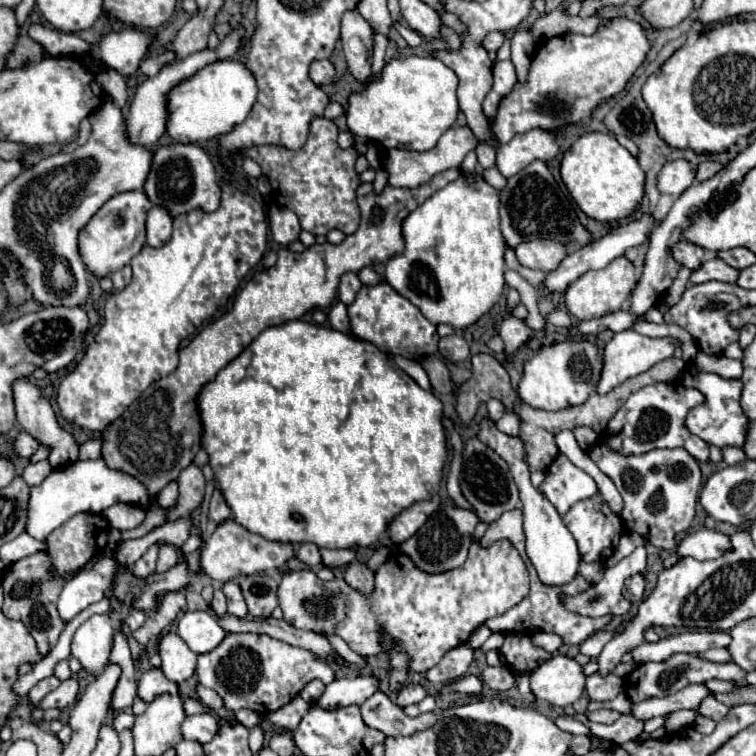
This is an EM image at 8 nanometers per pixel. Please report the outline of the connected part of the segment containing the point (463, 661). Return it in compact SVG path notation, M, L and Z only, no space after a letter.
M459 645L451 649L451 653L445 653L445 657L427 671L427 679L431 683L449 683L461 677L471 665L471 661L473 661L473 649L467 645Z

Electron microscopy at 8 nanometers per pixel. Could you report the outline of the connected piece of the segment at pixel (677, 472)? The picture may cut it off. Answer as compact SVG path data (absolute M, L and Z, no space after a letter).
M605 445L589 449L591 461L617 485L623 497L621 519L629 533L639 533L647 543L661 549L675 549L675 535L689 529L695 517L695 503L701 489L699 463L685 449L653 449L639 457L611 453Z

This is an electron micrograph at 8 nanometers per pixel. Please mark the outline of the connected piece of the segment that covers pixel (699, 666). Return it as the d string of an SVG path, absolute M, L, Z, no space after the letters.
M675 653L661 663L637 665L635 671L631 675L627 675L625 691L627 691L629 699L637 703L637 701L645 701L649 697L661 697L661 695L667 695L667 693L675 693L689 683L705 683L707 679L723 679L723 681L745 683L745 675L747 673L739 665L735 665L735 661L713 663L713 661L707 661L707 659L703 659L695 653Z

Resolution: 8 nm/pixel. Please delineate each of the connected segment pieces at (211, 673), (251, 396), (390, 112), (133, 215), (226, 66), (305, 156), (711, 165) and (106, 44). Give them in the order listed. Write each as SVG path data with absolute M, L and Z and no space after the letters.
M227 633L225 639L209 653L203 653L197 657L197 681L213 689L221 699L223 707L227 711L239 711L239 709L251 709L259 715L267 715L271 711L277 711L279 707L287 705L299 691L313 679L321 679L323 683L331 683L335 679L333 669L327 661L319 661L311 651L287 645L285 641L271 639L267 635L253 635L253 633Z
M301 319L267 327L237 359L223 367L213 381L205 383L197 397L197 413L203 425L201 447L209 455L209 465L215 471L215 479L225 497L225 503L233 511L233 519L251 533L257 533L269 541L315 543L329 549L343 549L355 543L369 547L377 543L379 535L395 515L399 515L411 503L427 499L429 493L437 489L447 459L447 437L439 421L443 407L431 391L421 389L411 377L393 367L389 357L385 353L379 353L375 345L367 345L365 341L359 341L349 333L313 325Z
M435 57L391 59L377 79L367 81L363 91L355 91L347 105L347 127L353 135L373 143L391 147L407 147L409 151L431 151L441 135L455 125L457 119L457 77Z
M127 191L111 197L87 223L87 227L83 227L83 233L79 233L79 253L87 271L97 277L105 277L127 265L129 259L145 245L145 219L149 209L151 201L143 191Z
M215 61L167 93L167 135L179 143L203 143L229 133L249 115L257 95L255 79L241 61Z
M317 117L311 121L305 145L297 151L289 151L281 145L259 145L247 151L247 157L255 159L261 165L263 175L271 181L275 203L297 213L301 227L313 235L327 235L331 229L351 235L361 221L355 197L359 175L353 169L359 155L355 147L341 149L337 145L337 135L339 129L333 121Z
M705 161L705 163L699 163L697 165L697 181L705 181L705 179L711 179L715 173L719 173L723 169L721 163L717 161Z
M137 29L107 33L99 43L101 63L105 67L119 71L123 77L127 77L139 67L143 55L149 49L149 43L151 43L151 37Z

